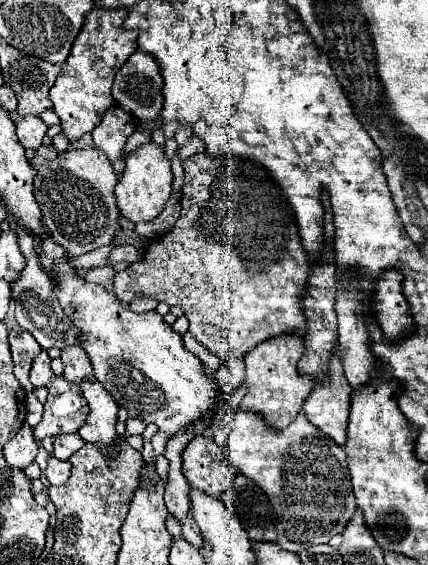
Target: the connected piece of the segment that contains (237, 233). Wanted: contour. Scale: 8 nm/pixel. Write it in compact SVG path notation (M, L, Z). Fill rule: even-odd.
M199 152L199 154L193 154L193 156L185 158L183 168L185 168L185 182L183 182L183 190L181 190L181 194L183 194L181 218L173 226L173 230L169 230L167 234L163 234L159 238L149 240L149 244L145 248L145 254L143 254L143 258L139 262L129 264L123 272L119 272L115 276L115 296L117 296L117 300L125 302L125 306L135 296L151 296L155 300L163 300L165 304L179 306L183 310L183 314L187 316L187 320L189 320L189 332L195 336L195 340L199 344L203 344L205 348L209 348L215 356L221 358L223 364L213 376L215 376L217 384L221 386L223 394L231 396L243 382L243 358L253 346L257 346L259 342L263 342L263 340L267 340L271 336L279 336L279 334L285 334L285 332L299 332L301 334L301 322L305 322L305 318L301 318L301 306L297 306L297 302L301 300L301 284L305 284L305 274L309 274L309 258L307 258L307 252L305 252L305 248L301 244L295 214L293 214L289 202L285 202L285 196L283 196L281 188L275 184L275 180L271 178L271 174L263 166L259 166L259 164L255 164L251 160L233 156L233 154L213 158L207 152Z

